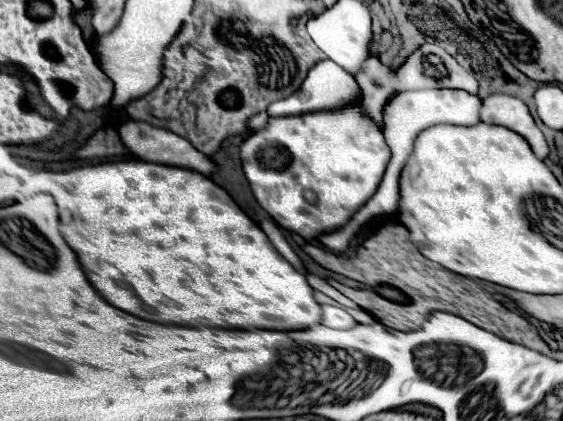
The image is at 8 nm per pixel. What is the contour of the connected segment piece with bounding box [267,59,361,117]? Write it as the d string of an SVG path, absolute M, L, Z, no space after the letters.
M331 59L319 61L307 75L307 79L303 81L303 85L299 87L297 93L293 93L291 97L283 99L283 101L275 101L267 107L267 113L271 117L279 117L279 115L301 115L301 113L311 113L311 111L325 111L325 109L337 109L349 101L355 101L361 95L359 85L355 83L355 79L341 69L337 63L333 63Z

